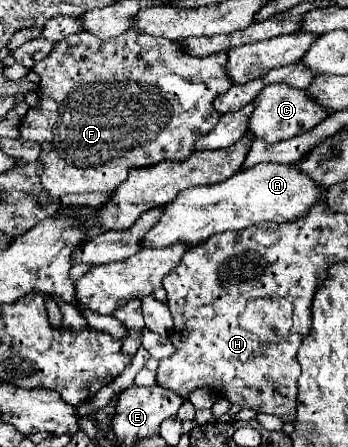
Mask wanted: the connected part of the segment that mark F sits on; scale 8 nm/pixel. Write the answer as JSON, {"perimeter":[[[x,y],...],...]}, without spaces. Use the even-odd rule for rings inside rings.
{"perimeter":[[[134,30],[120,34],[116,40],[98,40],[90,32],[78,32],[54,44],[52,52],[32,68],[40,76],[38,104],[28,108],[18,128],[24,140],[40,142],[40,182],[44,192],[54,198],[82,192],[112,192],[126,180],[128,168],[150,166],[162,160],[186,160],[194,140],[218,124],[220,114],[214,112],[212,102],[232,86],[222,72],[224,64],[226,52],[204,58],[186,56],[178,42]]]}

